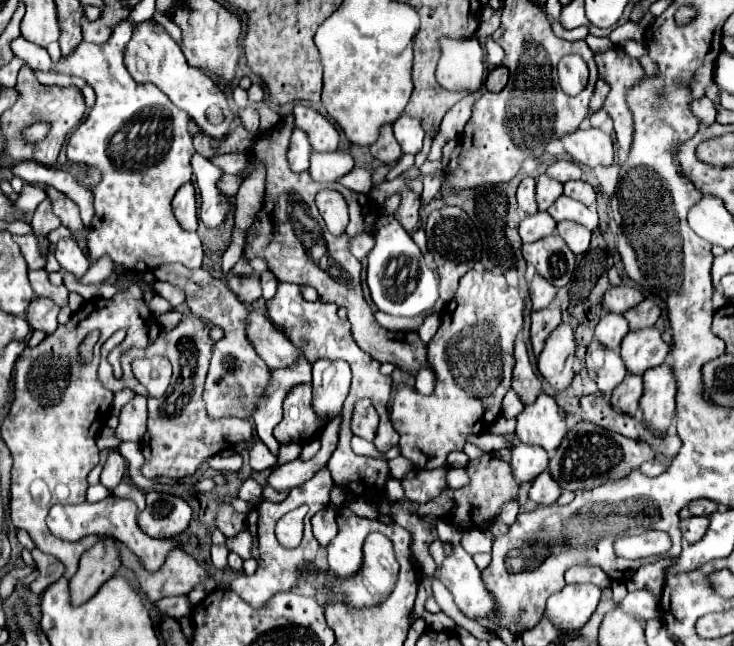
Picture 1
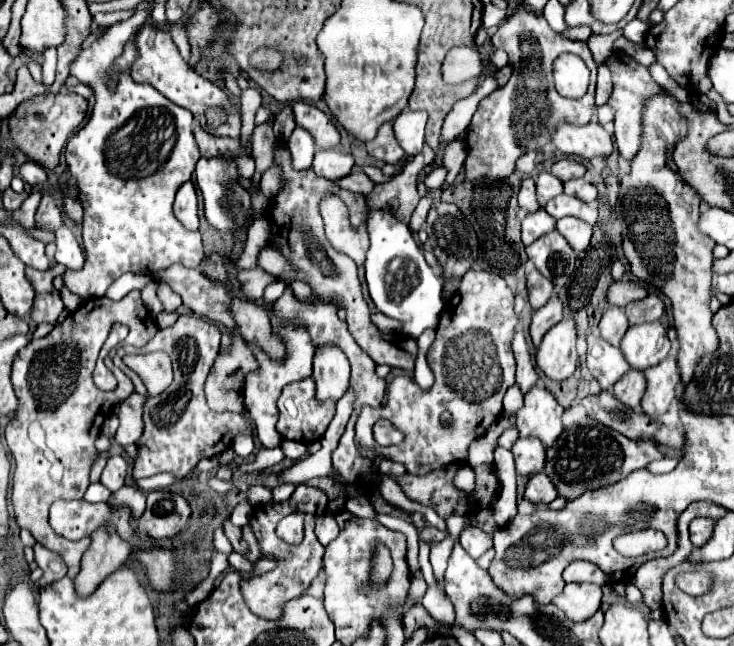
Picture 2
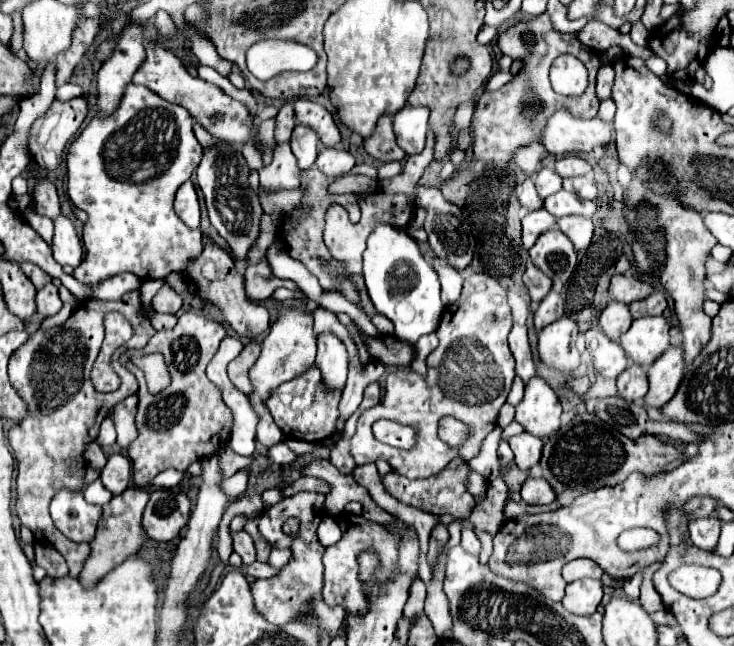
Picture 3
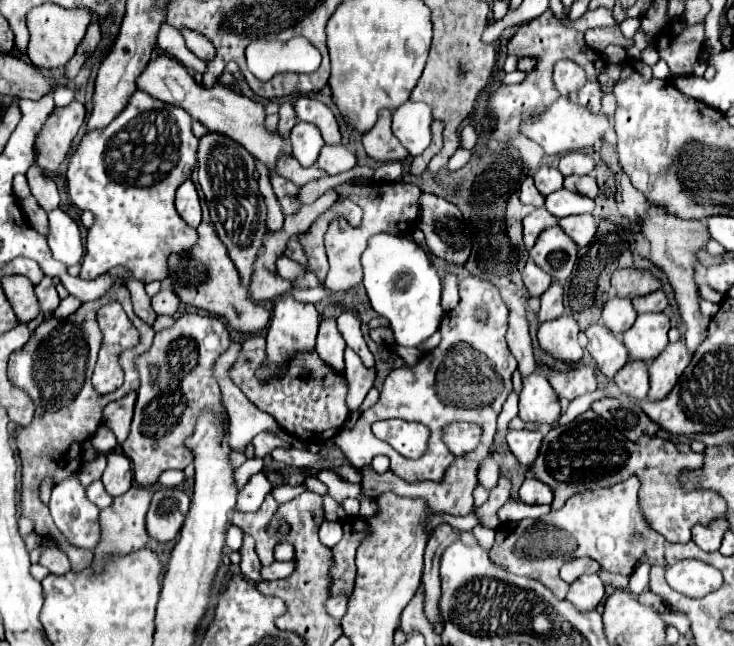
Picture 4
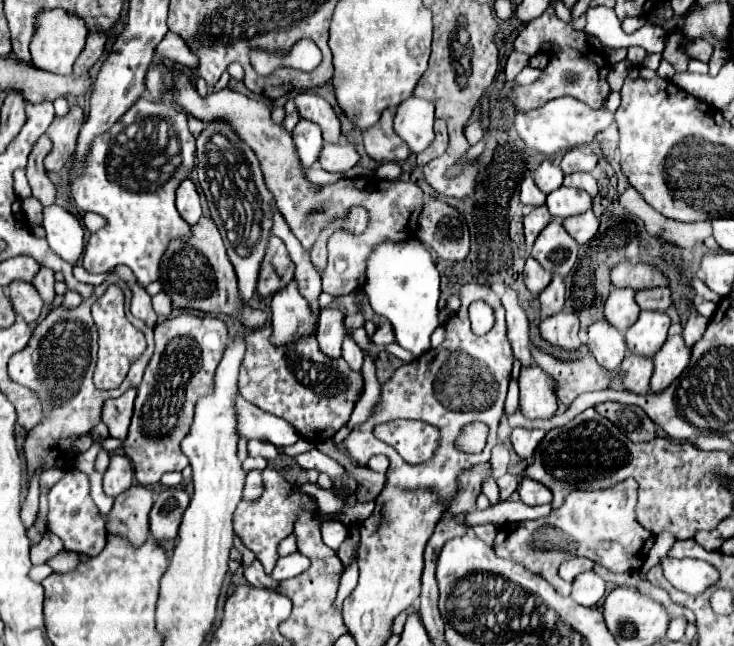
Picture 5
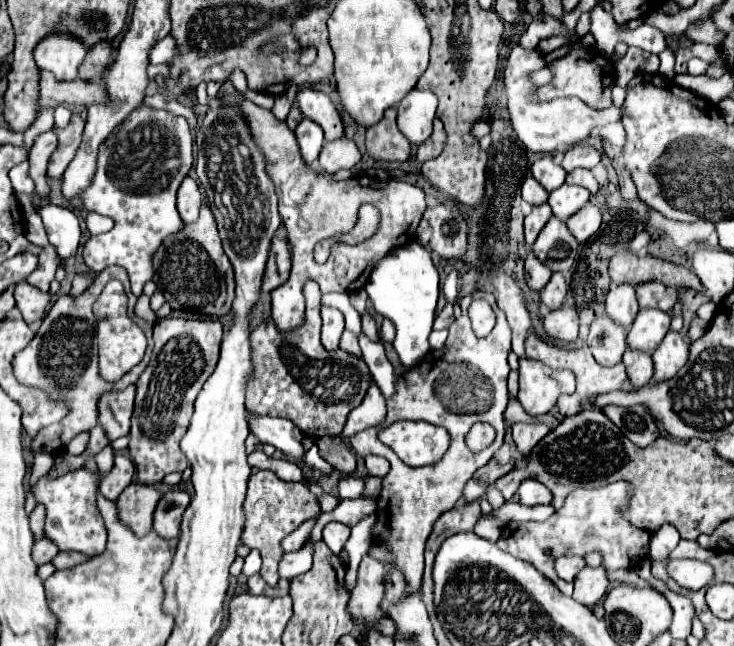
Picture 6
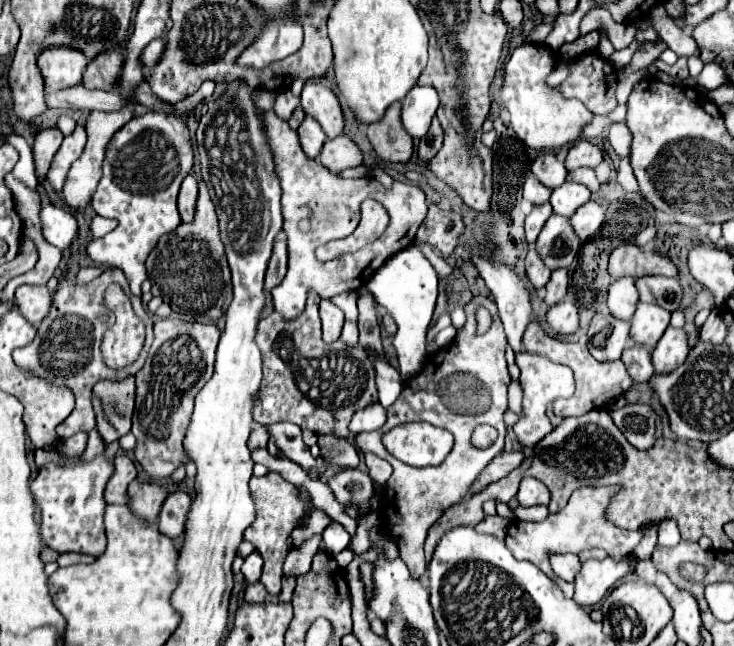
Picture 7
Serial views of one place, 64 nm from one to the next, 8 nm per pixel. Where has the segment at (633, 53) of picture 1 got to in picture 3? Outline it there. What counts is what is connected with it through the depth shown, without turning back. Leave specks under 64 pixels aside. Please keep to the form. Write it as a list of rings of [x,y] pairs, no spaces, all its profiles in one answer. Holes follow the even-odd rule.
[[[653,55],[651,58],[646,60],[645,63],[646,66],[658,77],[667,73],[666,63],[656,55]]]

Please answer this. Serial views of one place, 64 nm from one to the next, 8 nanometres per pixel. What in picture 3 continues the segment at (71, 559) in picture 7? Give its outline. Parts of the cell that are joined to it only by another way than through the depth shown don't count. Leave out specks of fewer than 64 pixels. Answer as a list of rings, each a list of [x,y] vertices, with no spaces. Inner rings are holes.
[[[36,542],[34,550],[36,550],[36,564],[46,570],[48,578],[62,578],[68,574],[66,560],[56,552],[56,548],[44,542]]]

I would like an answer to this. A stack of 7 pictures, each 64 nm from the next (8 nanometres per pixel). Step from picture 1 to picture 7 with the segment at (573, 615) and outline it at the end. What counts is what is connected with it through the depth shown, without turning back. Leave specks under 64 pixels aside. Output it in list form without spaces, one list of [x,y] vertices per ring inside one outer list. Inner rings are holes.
[[[612,558],[586,560],[574,580],[574,600],[580,606],[594,606],[622,576],[634,570],[634,564],[636,562],[632,558],[624,558],[622,562],[616,562]]]

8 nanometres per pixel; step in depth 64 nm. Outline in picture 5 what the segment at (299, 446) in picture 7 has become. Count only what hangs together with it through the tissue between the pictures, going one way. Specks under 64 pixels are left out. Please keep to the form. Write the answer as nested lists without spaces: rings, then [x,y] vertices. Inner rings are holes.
[[[240,394],[234,398],[234,404],[236,404],[234,410],[236,410],[236,424],[238,424],[240,438],[246,438],[246,440],[266,438],[278,448],[298,442],[296,430],[290,424],[286,424],[286,420],[280,420],[278,416],[272,416],[256,408],[248,400],[244,400]]]

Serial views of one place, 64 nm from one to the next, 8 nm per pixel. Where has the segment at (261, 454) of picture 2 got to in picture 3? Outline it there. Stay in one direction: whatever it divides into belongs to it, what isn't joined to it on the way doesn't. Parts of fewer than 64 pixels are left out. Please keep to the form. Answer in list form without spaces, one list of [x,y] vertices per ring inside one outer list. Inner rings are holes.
[[[280,442],[268,450],[268,460],[272,464],[292,464],[296,458],[298,456],[294,452],[290,452],[290,448],[284,442]]]

